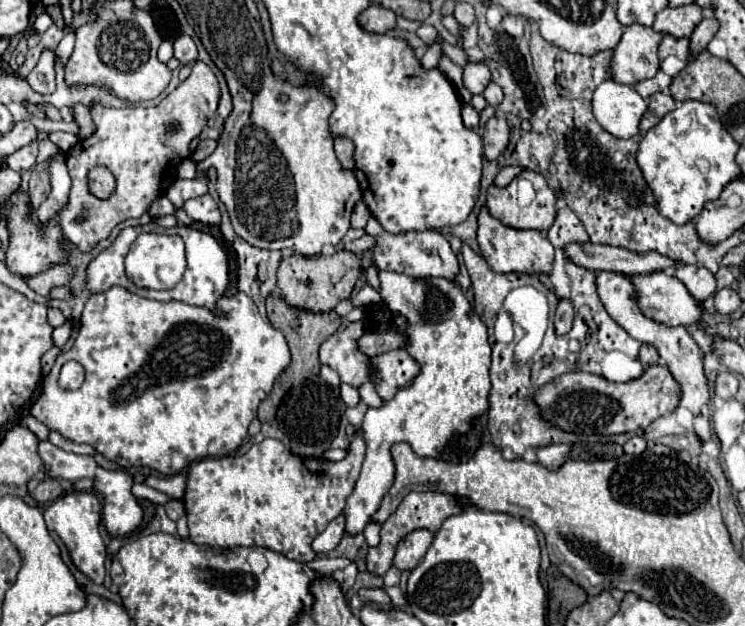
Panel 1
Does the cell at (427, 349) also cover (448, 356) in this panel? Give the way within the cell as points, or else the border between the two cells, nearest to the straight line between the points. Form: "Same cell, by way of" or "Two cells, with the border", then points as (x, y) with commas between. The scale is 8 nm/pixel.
Same cell, by way of (438, 351)

